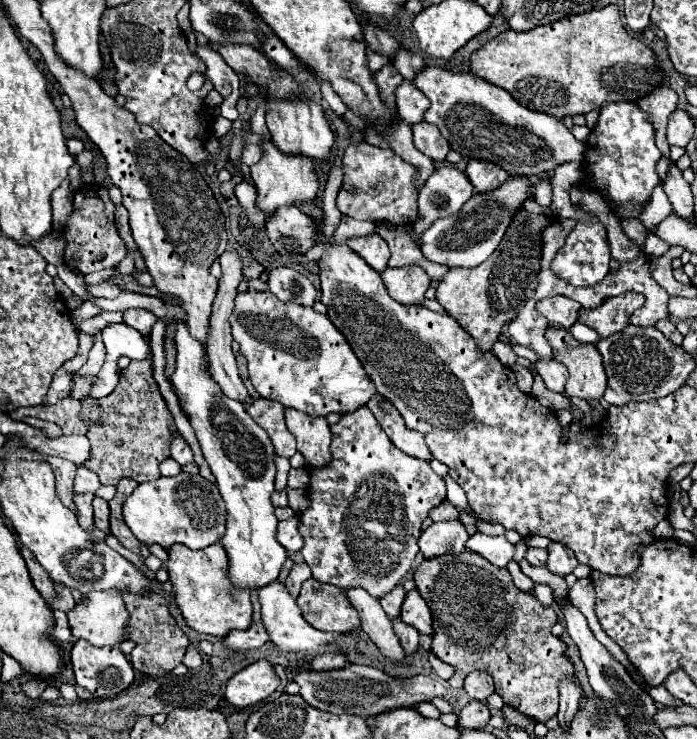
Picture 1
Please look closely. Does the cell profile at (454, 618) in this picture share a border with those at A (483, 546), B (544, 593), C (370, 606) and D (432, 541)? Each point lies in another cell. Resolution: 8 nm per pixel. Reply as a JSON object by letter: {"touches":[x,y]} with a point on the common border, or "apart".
{"A":{"touches":[486,559]},"B":{"touches":[541,602]},"C":"apart","D":{"touches":[445,554]}}

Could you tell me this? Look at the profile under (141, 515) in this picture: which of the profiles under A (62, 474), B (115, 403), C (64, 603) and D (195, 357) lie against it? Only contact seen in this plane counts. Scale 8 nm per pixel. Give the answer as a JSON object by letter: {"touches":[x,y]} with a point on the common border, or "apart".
{"A":"apart","B":{"touches":[150,480]},"C":"apart","D":{"touches":[225,510]}}

